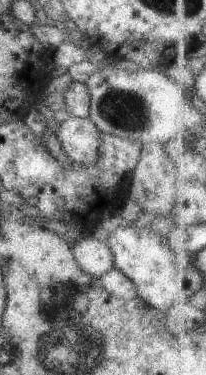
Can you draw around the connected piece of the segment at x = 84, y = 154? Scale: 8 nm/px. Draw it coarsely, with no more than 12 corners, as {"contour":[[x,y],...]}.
{"contour":[[70,117],[57,126],[62,150],[93,166],[101,154],[91,118]]}

